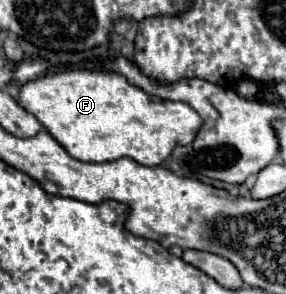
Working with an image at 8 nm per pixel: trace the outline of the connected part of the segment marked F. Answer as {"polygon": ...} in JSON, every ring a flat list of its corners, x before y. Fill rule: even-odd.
{"polygon":[[60,71,52,75,42,75,34,81,28,81,20,87,18,103,32,113,44,129,72,155,80,161,116,161,118,157,130,157,140,165,160,165,174,145,186,145,194,139,196,131,202,125,200,115,186,103,166,101,156,95,148,95,142,89,130,85,120,73,104,71]]}

